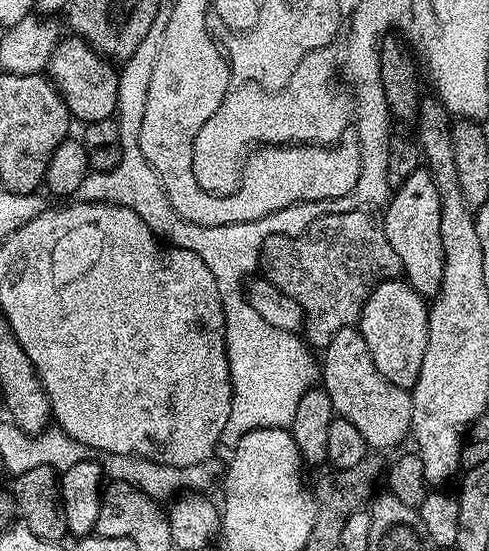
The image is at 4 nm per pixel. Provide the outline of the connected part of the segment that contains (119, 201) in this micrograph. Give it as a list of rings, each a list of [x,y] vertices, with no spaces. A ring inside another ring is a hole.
[[[149,30],[145,40],[141,40],[141,44],[137,47],[137,52],[133,52],[133,56],[129,56],[129,60],[122,63],[119,70],[117,108],[115,109],[121,128],[121,148],[123,149],[121,160],[112,170],[88,173],[87,178],[81,182],[77,198],[81,202],[108,202],[114,206],[124,206],[137,212],[137,216],[141,216],[141,220],[145,220],[145,224],[155,233],[156,238],[201,256],[201,260],[205,260],[205,268],[209,268],[209,272],[213,272],[213,276],[217,280],[217,292],[223,301],[223,315],[225,316],[223,350],[229,364],[231,391],[233,392],[233,404],[229,408],[229,424],[225,424],[223,442],[234,444],[241,440],[241,436],[245,436],[257,428],[290,427],[301,396],[305,396],[305,392],[316,385],[321,374],[321,366],[316,355],[315,358],[311,355],[312,347],[298,333],[290,334],[281,328],[273,328],[273,324],[269,324],[258,312],[249,308],[245,293],[245,280],[260,269],[259,257],[263,251],[265,240],[269,240],[269,236],[278,234],[292,238],[305,232],[309,228],[309,224],[313,224],[313,220],[326,214],[344,214],[347,210],[358,210],[361,202],[358,202],[355,196],[329,199],[323,202],[305,202],[302,205],[281,208],[280,211],[273,212],[256,222],[225,224],[224,227],[202,227],[201,224],[189,224],[185,219],[179,218],[177,212],[173,212],[173,204],[169,204],[169,196],[165,192],[157,172],[153,172],[153,168],[147,163],[145,156],[141,156],[139,147],[141,120],[145,116],[145,100],[149,96],[149,79],[153,77],[153,68],[161,56],[161,40],[164,36],[165,30]]]

